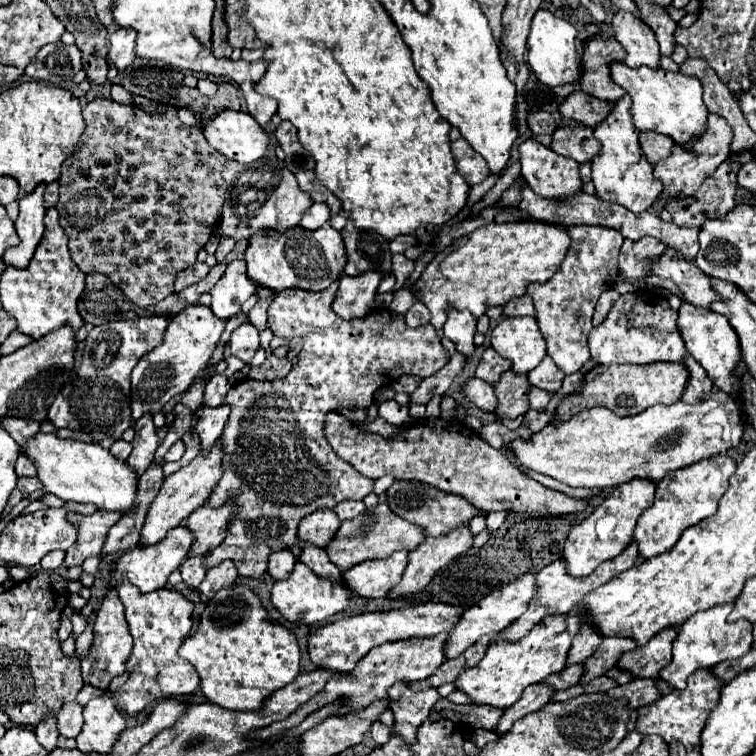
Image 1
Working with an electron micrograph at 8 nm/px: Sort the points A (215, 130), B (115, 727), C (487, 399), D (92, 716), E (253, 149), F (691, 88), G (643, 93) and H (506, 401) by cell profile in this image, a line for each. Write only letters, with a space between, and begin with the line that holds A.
A E
B D
C
F G
H

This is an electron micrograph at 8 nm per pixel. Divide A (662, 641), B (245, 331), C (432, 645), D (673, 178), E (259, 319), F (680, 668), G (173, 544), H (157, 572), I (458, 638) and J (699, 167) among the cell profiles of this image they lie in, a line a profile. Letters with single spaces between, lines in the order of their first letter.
A
B
C
D J
E
F
G H
I

